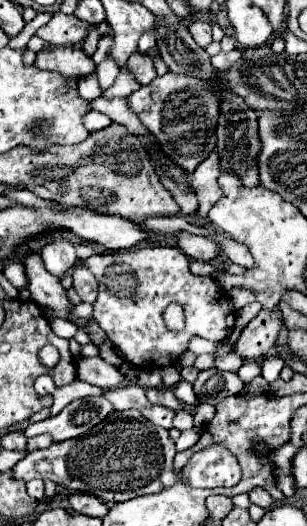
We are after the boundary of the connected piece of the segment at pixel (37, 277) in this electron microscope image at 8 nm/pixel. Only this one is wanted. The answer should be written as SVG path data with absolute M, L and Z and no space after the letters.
M30 254L26 258L26 264L24 266L26 266L28 280L30 280L30 294L32 294L32 298L38 304L42 304L42 306L52 308L56 318L70 320L78 328L84 328L84 332L88 332L88 320L82 320L82 318L76 318L76 316L70 314L74 304L68 300L66 288L60 284L60 280L56 280L56 276L52 276L44 268L42 258L38 254Z

